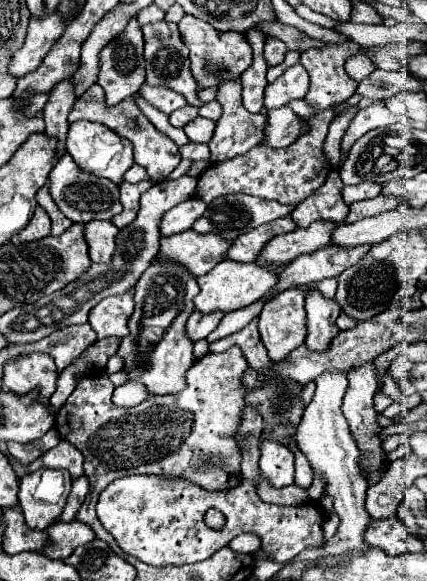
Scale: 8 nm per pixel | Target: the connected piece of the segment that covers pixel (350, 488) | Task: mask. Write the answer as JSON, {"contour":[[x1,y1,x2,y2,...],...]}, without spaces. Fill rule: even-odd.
{"contour":[[332,371,332,373,320,375,316,379,316,393,314,393,310,405,306,407,304,417,296,431,298,449,308,457,314,473,324,481,324,485,326,485,324,493,332,497,332,507,334,507,334,513,340,517,340,525,332,539,326,539,324,545,320,545,320,547,310,547,310,549,302,551,302,555,296,555,292,561,314,561,314,559,328,557,328,555,358,553,358,551,368,549,368,545,362,539,364,531,370,523,370,515,364,507,368,479,360,473,358,449,356,449,356,443,350,435,348,423,340,409,346,387,348,387,348,379,342,371]]}

